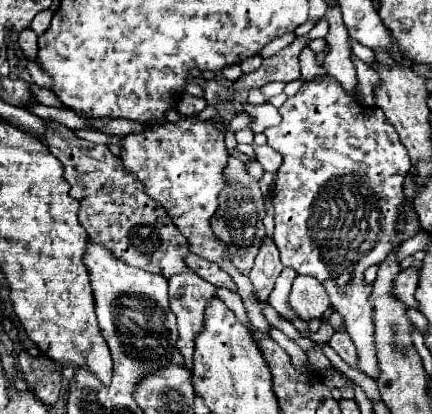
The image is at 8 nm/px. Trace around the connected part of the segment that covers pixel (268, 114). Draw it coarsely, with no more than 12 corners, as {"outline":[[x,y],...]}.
{"outline":[[270,103],[246,105],[244,111],[254,119],[252,131],[262,133],[282,119]]}

